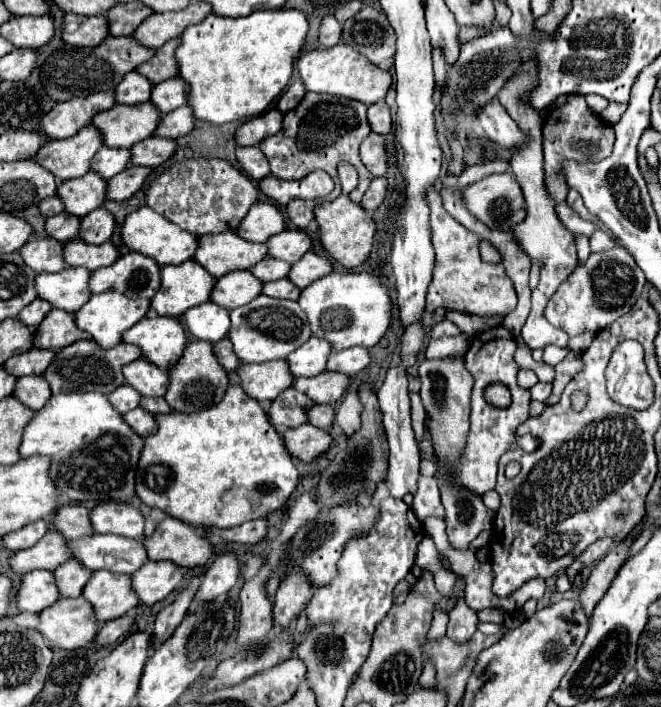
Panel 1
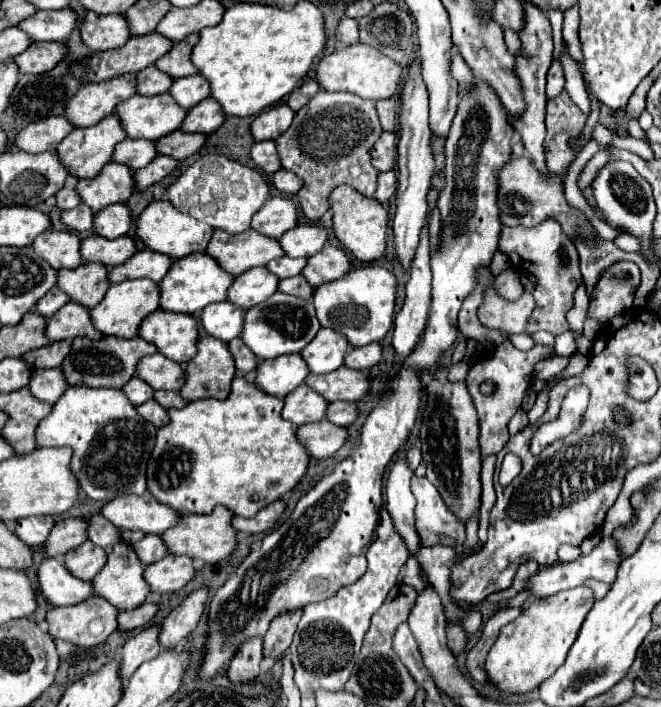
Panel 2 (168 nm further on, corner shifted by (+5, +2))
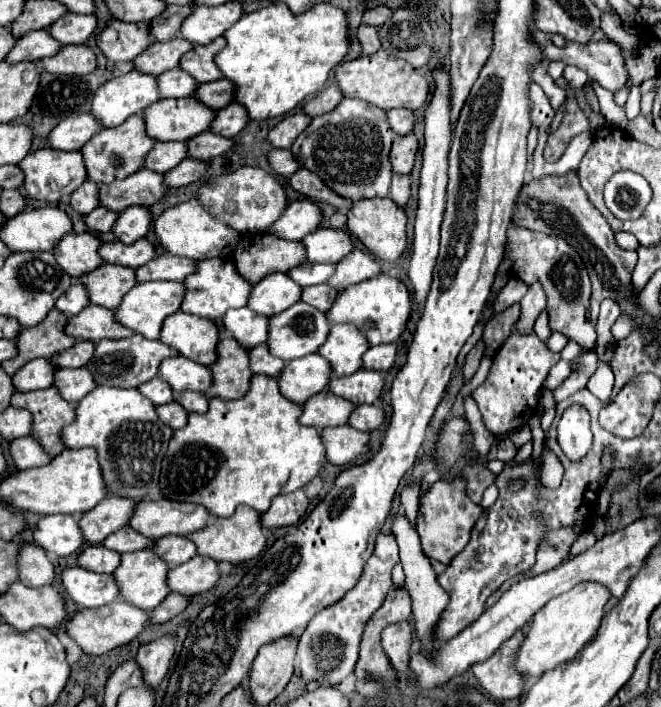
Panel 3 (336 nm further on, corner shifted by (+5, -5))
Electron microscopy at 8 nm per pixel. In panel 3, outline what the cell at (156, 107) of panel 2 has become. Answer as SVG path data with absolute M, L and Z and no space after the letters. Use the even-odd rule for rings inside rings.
M194 96L164 98L144 110L146 134L158 142L186 142L208 130L214 110L208 110ZM164 134L164 136L158 136Z

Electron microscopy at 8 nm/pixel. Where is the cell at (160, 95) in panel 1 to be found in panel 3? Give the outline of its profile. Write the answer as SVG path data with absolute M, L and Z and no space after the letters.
M220 78L214 82L206 82L206 84L198 84L194 96L206 104L212 110L220 110L224 108L224 104L232 102L232 86L228 84L228 80Z

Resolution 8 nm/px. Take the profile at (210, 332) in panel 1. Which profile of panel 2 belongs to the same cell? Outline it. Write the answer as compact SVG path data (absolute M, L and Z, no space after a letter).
M216 303L208 305L202 311L202 327L208 335L228 343L234 337L240 337L244 327L244 309L234 303Z

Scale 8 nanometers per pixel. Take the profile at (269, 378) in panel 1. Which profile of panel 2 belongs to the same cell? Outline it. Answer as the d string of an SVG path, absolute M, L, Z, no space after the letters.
M300 353L276 357L276 361L260 361L256 369L256 385L274 397L286 397L292 389L302 385L306 377L308 365L304 365Z

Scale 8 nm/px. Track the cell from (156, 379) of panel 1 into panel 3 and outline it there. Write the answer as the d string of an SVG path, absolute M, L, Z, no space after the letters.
M184 356L162 360L162 364L158 368L158 376L164 382L168 382L174 392L182 392L182 390L204 392L210 384L208 368L202 364L196 364L194 360L188 360Z

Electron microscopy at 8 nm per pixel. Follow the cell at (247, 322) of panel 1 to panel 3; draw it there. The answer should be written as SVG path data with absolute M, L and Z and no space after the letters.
M298 302L294 306L286 308L284 312L274 314L274 316L268 318L268 340L266 340L266 346L268 346L272 356L288 362L288 360L294 360L294 358L302 358L306 354L314 354L316 348L320 344L324 344L328 332L330 332L330 324L324 320L324 312L316 310L310 304Z

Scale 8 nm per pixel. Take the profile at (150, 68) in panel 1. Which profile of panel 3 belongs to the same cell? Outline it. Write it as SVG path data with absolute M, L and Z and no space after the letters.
M216 38L212 44L194 46L186 56L180 60L180 68L188 72L196 82L212 82L220 78L220 70L214 64L214 56L218 48L224 48L224 38Z

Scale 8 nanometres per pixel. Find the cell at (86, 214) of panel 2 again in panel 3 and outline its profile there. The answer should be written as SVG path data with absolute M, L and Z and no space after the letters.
M98 206L84 216L84 224L90 232L110 232L116 218L118 218L116 212L108 212L108 208Z

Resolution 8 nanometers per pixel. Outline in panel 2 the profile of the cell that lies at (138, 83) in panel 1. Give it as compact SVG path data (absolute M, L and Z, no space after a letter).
M150 65L148 69L136 73L138 77L138 93L140 95L160 95L166 93L174 81L172 75L168 73L160 73L160 69L156 69L154 65Z

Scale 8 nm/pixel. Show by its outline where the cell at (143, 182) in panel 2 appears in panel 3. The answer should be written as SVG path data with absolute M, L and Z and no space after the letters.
M182 160L178 166L170 168L168 172L164 172L164 184L168 188L180 188L180 186L188 186L196 180L200 180L206 172L206 162L198 162L198 160Z

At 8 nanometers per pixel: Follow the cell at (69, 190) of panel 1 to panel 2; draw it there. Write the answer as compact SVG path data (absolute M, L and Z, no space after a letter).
M108 163L100 171L100 177L80 179L76 191L94 213L108 207L110 203L124 203L136 191L134 171L120 163Z

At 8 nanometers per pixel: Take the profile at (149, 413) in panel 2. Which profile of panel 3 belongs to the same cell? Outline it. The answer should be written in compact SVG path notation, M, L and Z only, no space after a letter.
M174 402L156 406L156 412L158 412L158 418L160 418L166 426L170 426L172 430L178 430L178 428L182 428L182 426L186 424L186 416L188 416L188 414L184 412L184 408L180 408L180 406L174 404Z

